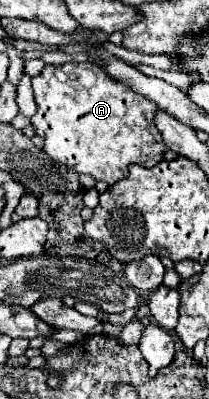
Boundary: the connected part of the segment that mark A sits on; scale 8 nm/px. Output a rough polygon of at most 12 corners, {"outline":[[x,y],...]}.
{"outline":[[94,63],[32,79],[44,153],[114,185],[168,151],[154,103]]}

